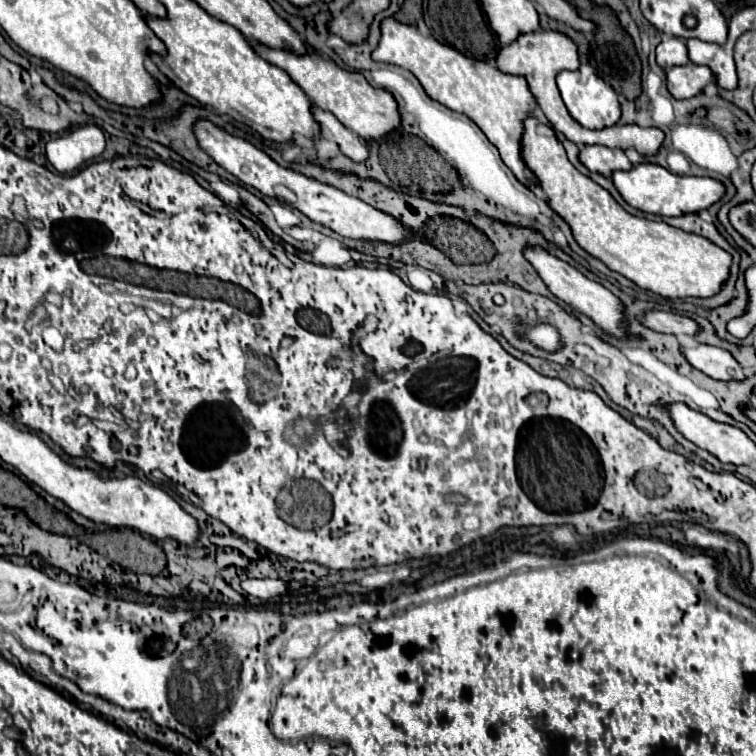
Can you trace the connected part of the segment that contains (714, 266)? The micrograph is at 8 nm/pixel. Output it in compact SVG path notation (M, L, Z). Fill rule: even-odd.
M534 116L524 120L520 156L526 168L536 176L540 190L548 196L548 206L570 226L578 246L636 286L664 298L708 298L716 294L720 284L728 278L732 260L728 252L698 234L684 232L666 222L628 214L604 188L568 162L564 146L554 136L554 130Z

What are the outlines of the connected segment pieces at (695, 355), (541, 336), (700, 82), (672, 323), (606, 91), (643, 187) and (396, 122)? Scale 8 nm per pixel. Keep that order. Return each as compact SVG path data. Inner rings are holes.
M698 344L694 348L682 348L686 360L706 376L714 380L746 380L746 374L738 360L724 348Z
M536 324L526 330L526 338L544 350L556 350L560 344L560 334L550 324Z
M684 64L666 70L666 82L668 82L668 92L674 98L692 98L702 92L702 88L710 82L714 82L714 76L708 66L698 66L698 64Z
M660 310L646 312L646 316L644 316L644 324L646 324L648 328L656 330L656 332L674 334L674 336L680 336L680 334L696 336L696 334L700 332L698 322L694 322L694 320L688 318L688 316L674 314L674 312L660 312Z
M560 72L556 76L556 84L558 90L562 94L562 100L570 112L570 116L584 128L590 130L602 130L602 128L610 128L620 120L620 104L618 104L618 96L616 92L604 82L600 80L596 74L584 78L580 72Z
M642 162L626 172L612 172L612 182L620 196L634 208L648 212L648 214L660 214L660 216L680 216L680 214L694 214L698 210L704 210L718 202L724 194L724 186L718 180L712 178L696 178L696 176L678 176L670 170L652 164Z
M254 46L256 52L266 58L270 64L282 68L294 84L298 84L306 96L316 104L318 108L324 108L326 112L332 112L346 128L350 128L354 134L358 134L364 142L380 140L380 136L388 136L400 128L400 112L394 96L382 88L372 88L366 78L358 72L346 72L338 68L332 60L308 52L306 56L296 56L286 50L272 50L266 46Z

